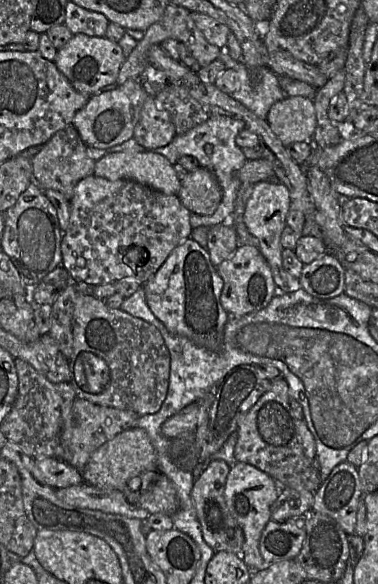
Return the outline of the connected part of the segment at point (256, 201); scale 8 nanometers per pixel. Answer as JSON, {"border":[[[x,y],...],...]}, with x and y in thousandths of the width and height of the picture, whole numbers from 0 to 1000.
{"border":[[[690,310],[672,315],[646,361],[646,382],[659,397],[685,411],[685,428],[704,443],[738,500],[778,500],[796,493],[791,478],[772,474],[749,459],[743,401],[757,389],[757,375],[770,360],[762,322],[733,310]]]}

